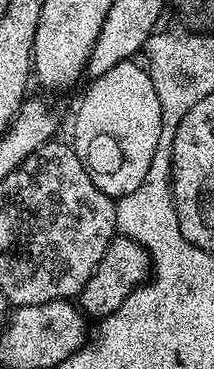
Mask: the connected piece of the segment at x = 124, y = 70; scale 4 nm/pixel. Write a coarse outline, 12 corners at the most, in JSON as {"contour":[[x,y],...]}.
{"contour":[[134,59],[93,78],[72,148],[117,199],[144,183],[160,99]]}

